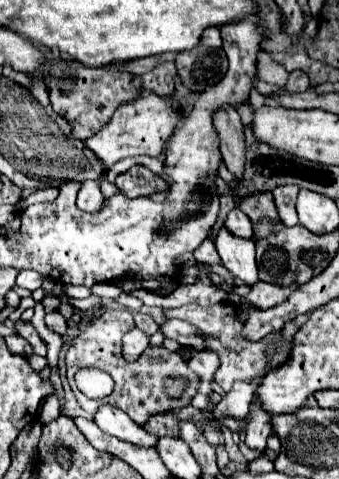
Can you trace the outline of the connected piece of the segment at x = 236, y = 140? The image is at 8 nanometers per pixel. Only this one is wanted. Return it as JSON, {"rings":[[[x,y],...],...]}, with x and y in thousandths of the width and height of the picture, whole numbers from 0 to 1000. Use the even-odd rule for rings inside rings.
{"rings":[[[676,225],[676,234],[646,230],[634,242],[634,263],[652,288],[652,322],[670,355],[711,376],[723,355],[723,284],[717,284],[717,259],[693,225]]]}

